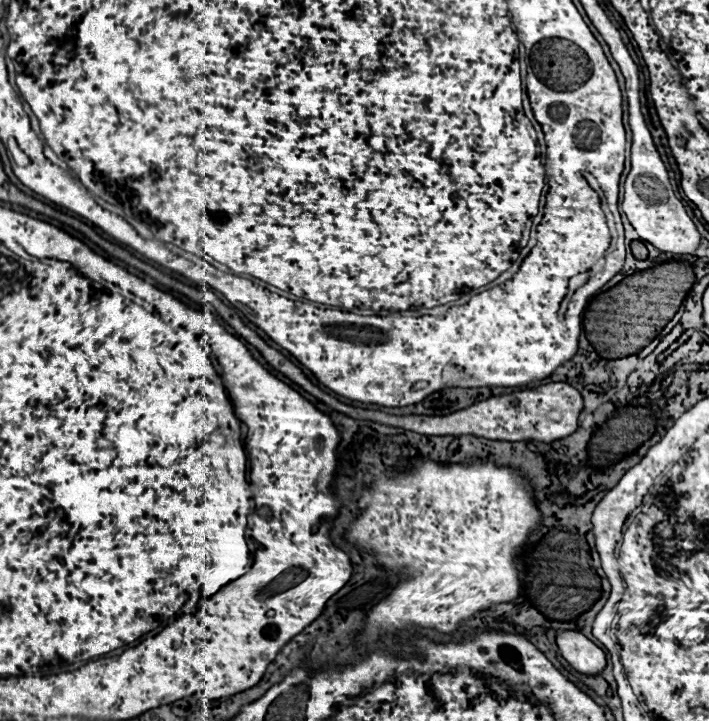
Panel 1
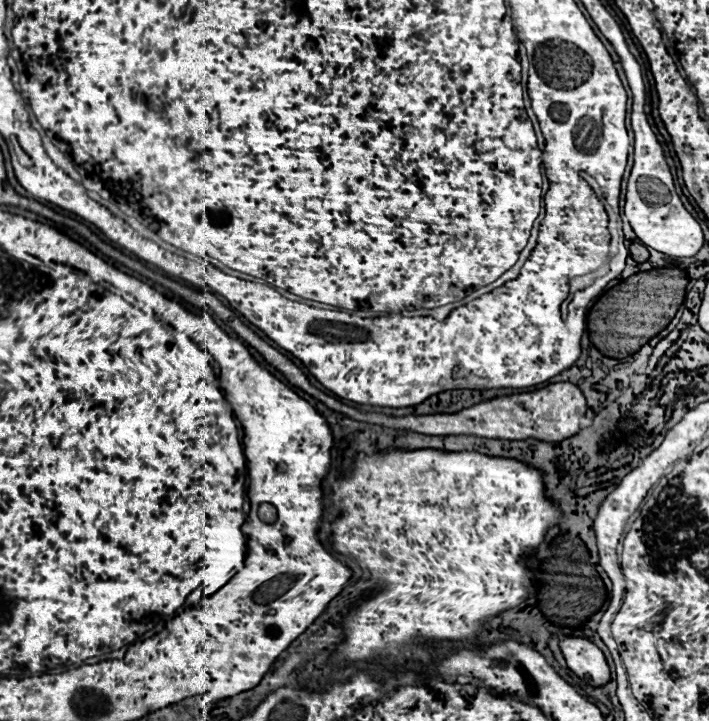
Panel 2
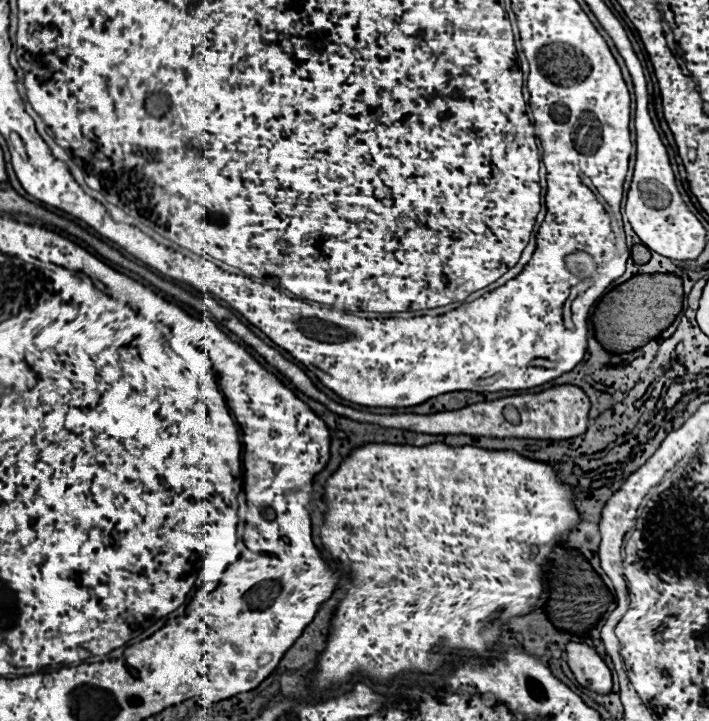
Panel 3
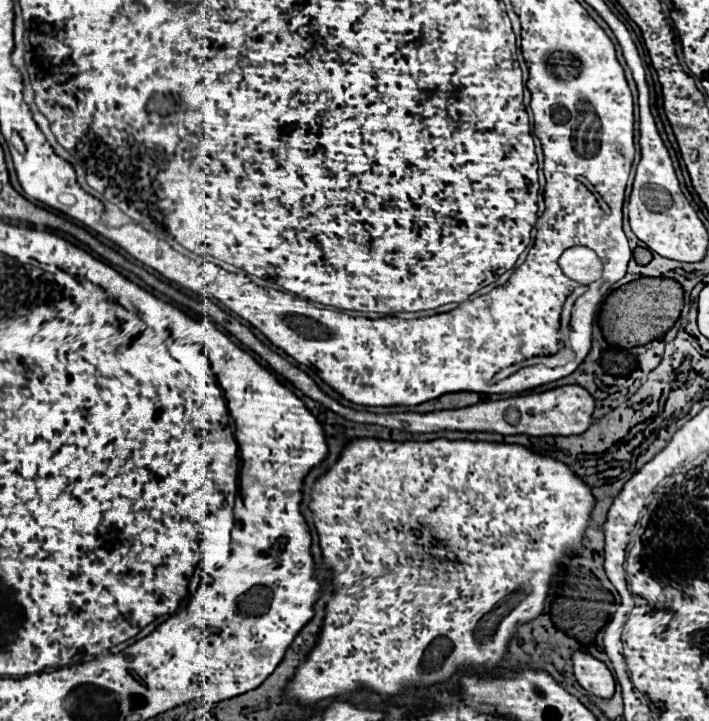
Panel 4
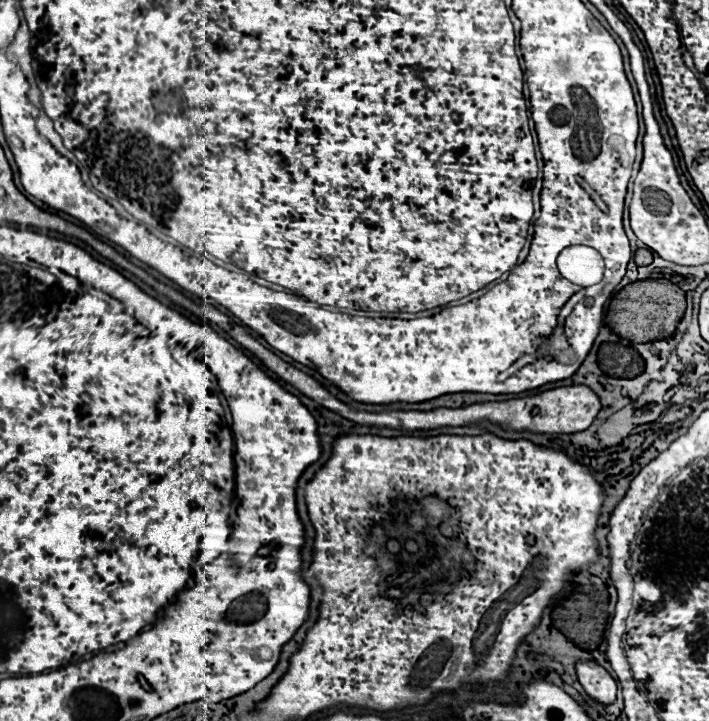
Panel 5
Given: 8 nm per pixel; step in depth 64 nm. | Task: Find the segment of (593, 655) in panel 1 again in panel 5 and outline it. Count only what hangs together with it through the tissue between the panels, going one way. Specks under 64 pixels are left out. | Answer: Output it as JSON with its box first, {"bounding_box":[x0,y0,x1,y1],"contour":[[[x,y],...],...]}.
{"bounding_box":[576,662,616,704],"contour":[[[576,662],[578,682],[588,696],[602,704],[612,704],[616,700],[616,682],[614,678],[596,662]]]}

